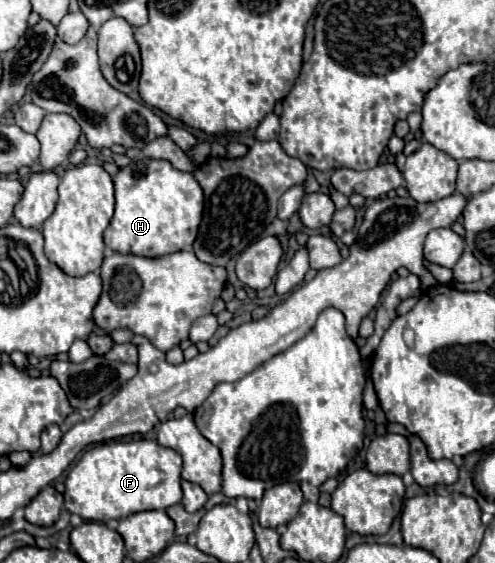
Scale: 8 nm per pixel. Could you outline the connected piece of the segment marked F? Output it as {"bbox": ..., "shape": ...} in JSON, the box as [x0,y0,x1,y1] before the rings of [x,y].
{"bbox":[64,439,182,521],"shape":[[[150,439],[136,441],[108,441],[84,451],[80,461],[66,477],[64,507],[86,521],[124,519],[138,511],[168,509],[180,503],[180,471],[182,457],[168,447]]]}

